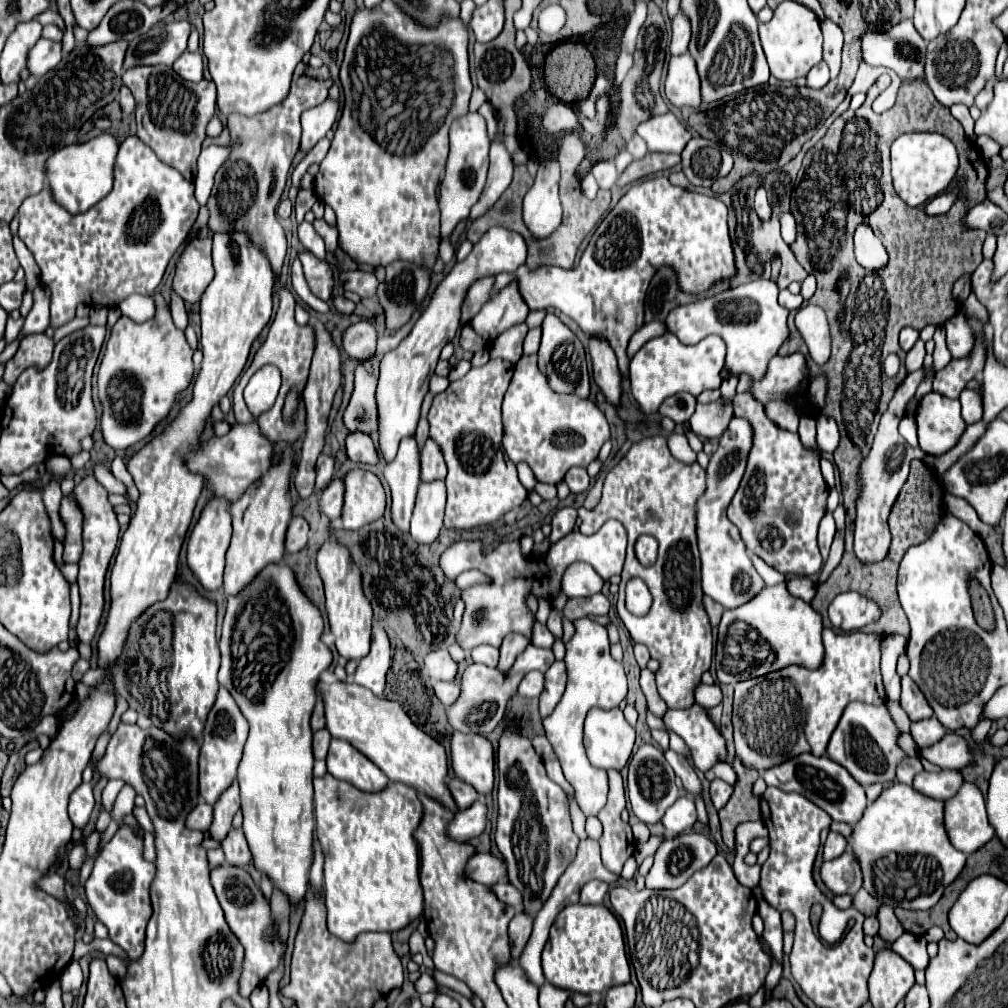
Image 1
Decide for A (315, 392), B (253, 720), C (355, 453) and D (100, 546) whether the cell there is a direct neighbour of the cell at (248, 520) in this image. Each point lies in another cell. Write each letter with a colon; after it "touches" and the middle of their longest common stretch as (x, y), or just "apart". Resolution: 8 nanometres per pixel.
A: touches (295, 465)
B: touches (253, 579)
C: apart
D: apart

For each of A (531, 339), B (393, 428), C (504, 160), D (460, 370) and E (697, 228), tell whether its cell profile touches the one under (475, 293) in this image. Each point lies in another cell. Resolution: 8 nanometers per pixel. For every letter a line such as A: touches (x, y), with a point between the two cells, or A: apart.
A: apart
B: touches (468, 288)
C: apart
D: apart
E: touches (493, 284)

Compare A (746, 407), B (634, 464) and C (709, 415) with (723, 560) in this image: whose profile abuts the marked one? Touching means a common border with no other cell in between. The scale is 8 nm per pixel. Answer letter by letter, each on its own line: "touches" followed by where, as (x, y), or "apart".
A: touches (739, 485)
B: touches (696, 534)
C: touches (725, 429)

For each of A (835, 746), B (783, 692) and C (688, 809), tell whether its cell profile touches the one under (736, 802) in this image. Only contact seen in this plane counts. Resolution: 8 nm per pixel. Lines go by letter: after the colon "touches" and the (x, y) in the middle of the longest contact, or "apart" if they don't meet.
A: apart
B: touches (748, 767)
C: apart

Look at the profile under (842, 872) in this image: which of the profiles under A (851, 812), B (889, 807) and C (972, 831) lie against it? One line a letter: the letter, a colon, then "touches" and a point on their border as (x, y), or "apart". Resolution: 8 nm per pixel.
A: apart
B: touches (858, 866)
C: apart

